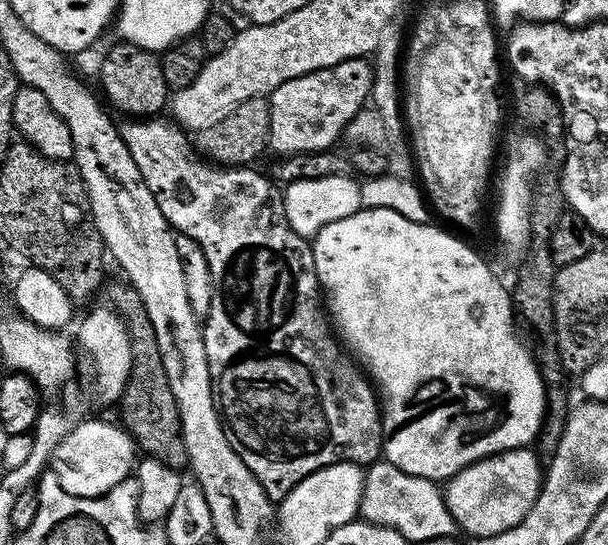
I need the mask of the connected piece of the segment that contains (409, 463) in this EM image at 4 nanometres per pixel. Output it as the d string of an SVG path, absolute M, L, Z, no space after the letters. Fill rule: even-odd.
M387 207L361 208L353 212L353 216L345 216L345 220L333 220L333 224L325 224L325 228L318 230L311 242L311 251L315 261L315 274L319 277L321 294L325 299L326 309L333 319L334 329L338 331L342 341L348 347L351 345L356 350L354 353L358 355L361 362L363 357L362 365L373 379L378 393L382 395L382 457L396 465L403 473L427 478L439 484L483 458L503 454L507 450L522 450L530 447L543 429L547 412L547 388L532 351L527 346L526 350L522 340L515 335L517 319L512 313L512 291L507 286L503 287L502 280L491 271L490 264L469 243L462 242L457 235L433 225L430 221L415 223L413 220L406 219L401 212L391 211ZM477 304L479 304L479 324L473 318L473 308Z

